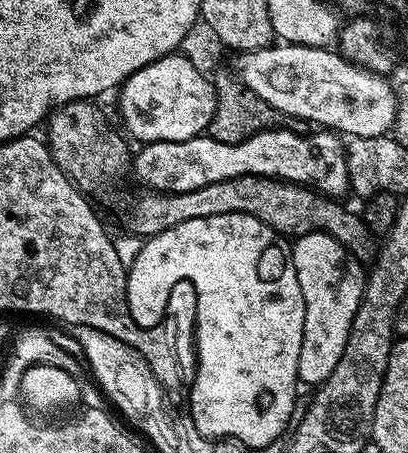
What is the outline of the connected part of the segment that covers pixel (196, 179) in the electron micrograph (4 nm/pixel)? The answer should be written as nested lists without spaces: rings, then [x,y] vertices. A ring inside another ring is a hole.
[[[278,126],[275,128],[268,128],[265,132],[256,132],[253,136],[248,136],[245,140],[240,140],[238,144],[228,144],[227,142],[219,142],[214,136],[202,134],[184,140],[183,142],[155,142],[154,144],[146,144],[140,150],[141,153],[134,155],[131,160],[131,172],[135,177],[137,175],[136,183],[144,186],[146,189],[154,192],[186,192],[187,190],[199,190],[199,186],[211,186],[211,182],[223,182],[231,178],[239,178],[240,176],[270,176],[273,180],[287,180],[290,184],[304,184],[307,188],[313,188],[316,192],[320,192],[323,196],[330,198],[344,197],[344,192],[350,191],[349,187],[349,170],[347,168],[347,158],[345,157],[346,145],[343,143],[342,137],[332,130],[313,130],[310,136],[300,136],[297,132],[292,132],[289,126]]]

